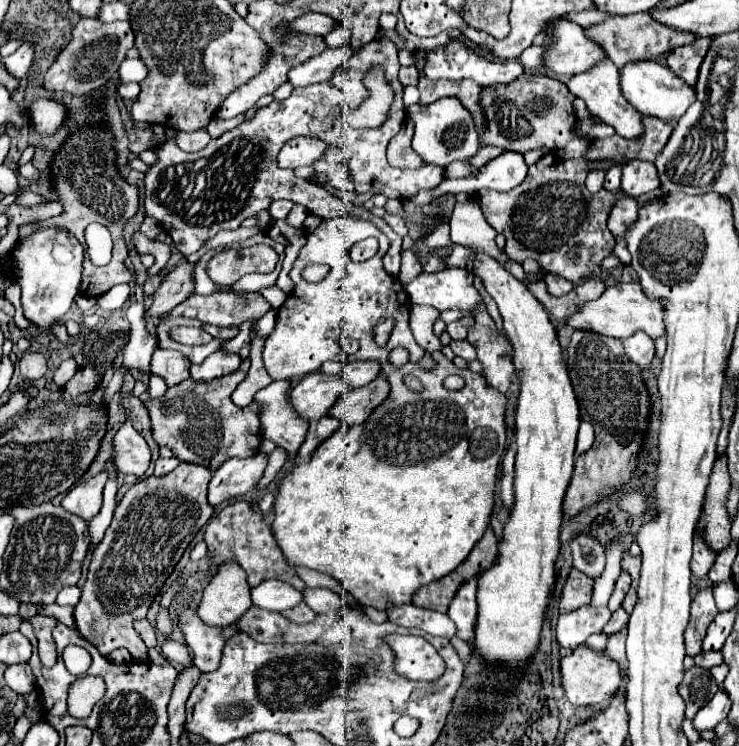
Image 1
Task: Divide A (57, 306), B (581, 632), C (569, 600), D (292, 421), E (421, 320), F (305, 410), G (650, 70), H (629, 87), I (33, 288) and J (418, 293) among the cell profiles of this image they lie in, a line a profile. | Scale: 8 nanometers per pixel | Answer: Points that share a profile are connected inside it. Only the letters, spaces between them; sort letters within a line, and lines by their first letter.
A I
B
C
D
E
F
G H
J

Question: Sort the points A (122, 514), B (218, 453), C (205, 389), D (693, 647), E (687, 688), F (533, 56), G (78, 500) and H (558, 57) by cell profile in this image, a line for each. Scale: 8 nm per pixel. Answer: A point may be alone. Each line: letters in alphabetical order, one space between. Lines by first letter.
A
B C
D
E
F
G
H

